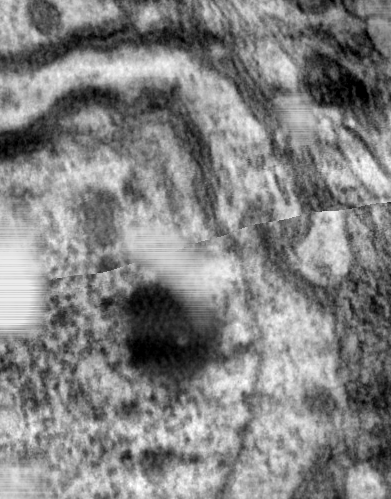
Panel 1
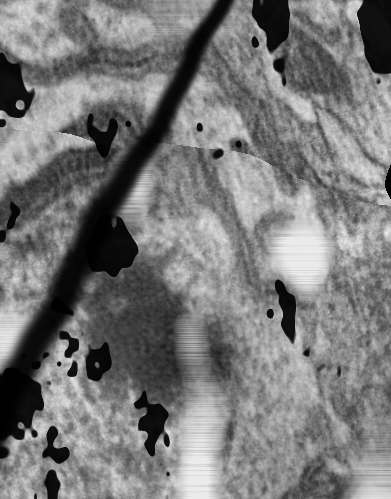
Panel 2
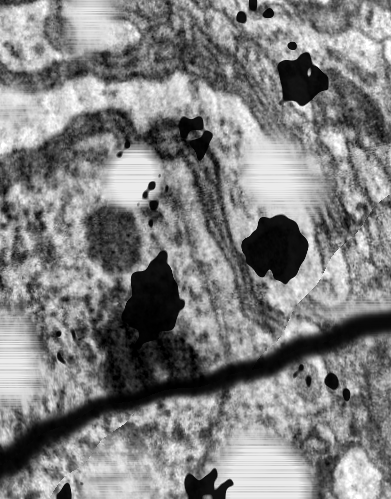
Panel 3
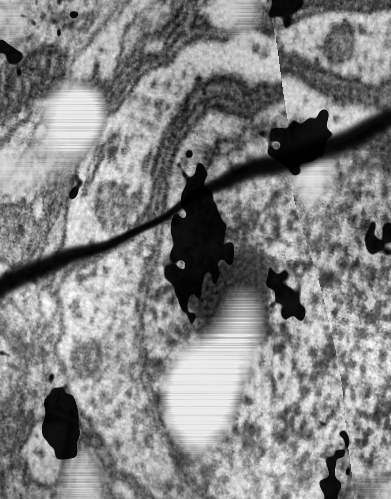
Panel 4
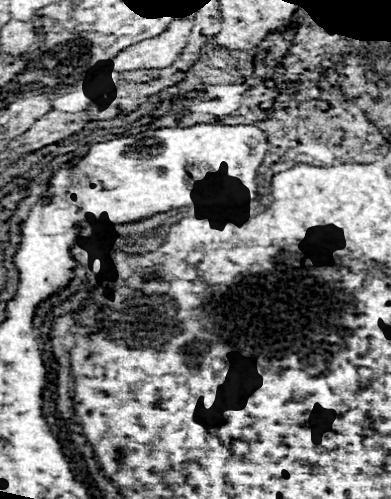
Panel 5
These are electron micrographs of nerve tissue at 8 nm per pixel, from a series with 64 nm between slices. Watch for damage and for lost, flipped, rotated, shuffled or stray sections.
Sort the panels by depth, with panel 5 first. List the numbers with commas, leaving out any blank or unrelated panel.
5, 2, 3, 1, 4

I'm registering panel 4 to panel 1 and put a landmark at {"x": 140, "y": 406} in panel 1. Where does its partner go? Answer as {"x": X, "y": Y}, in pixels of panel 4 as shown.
{"x": 264, "y": 380}

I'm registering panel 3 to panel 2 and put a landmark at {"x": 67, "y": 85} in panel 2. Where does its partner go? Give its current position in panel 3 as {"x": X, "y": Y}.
{"x": 54, "y": 97}

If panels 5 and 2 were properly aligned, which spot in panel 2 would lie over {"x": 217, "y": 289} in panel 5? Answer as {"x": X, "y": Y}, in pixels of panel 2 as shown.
{"x": 154, "y": 273}

